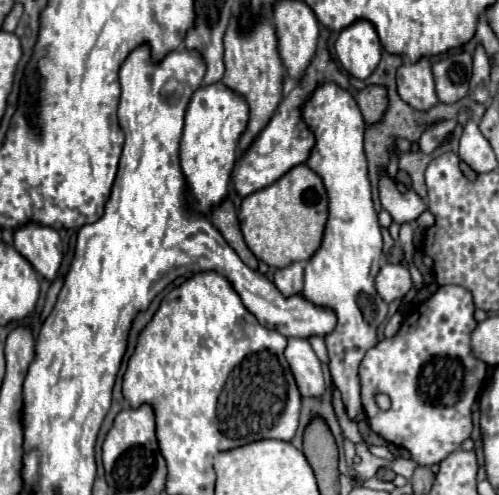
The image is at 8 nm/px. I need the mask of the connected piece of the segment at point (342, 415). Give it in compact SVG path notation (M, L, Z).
M334 390L334 394L332 394L332 402L334 402L336 414L338 414L338 422L340 422L340 428L342 428L344 436L346 436L350 442L354 442L354 444L364 442L362 436L360 436L360 432L358 432L356 420L352 420L352 418L346 414L346 408L344 408L344 402L342 402L342 396L340 396L338 390Z

